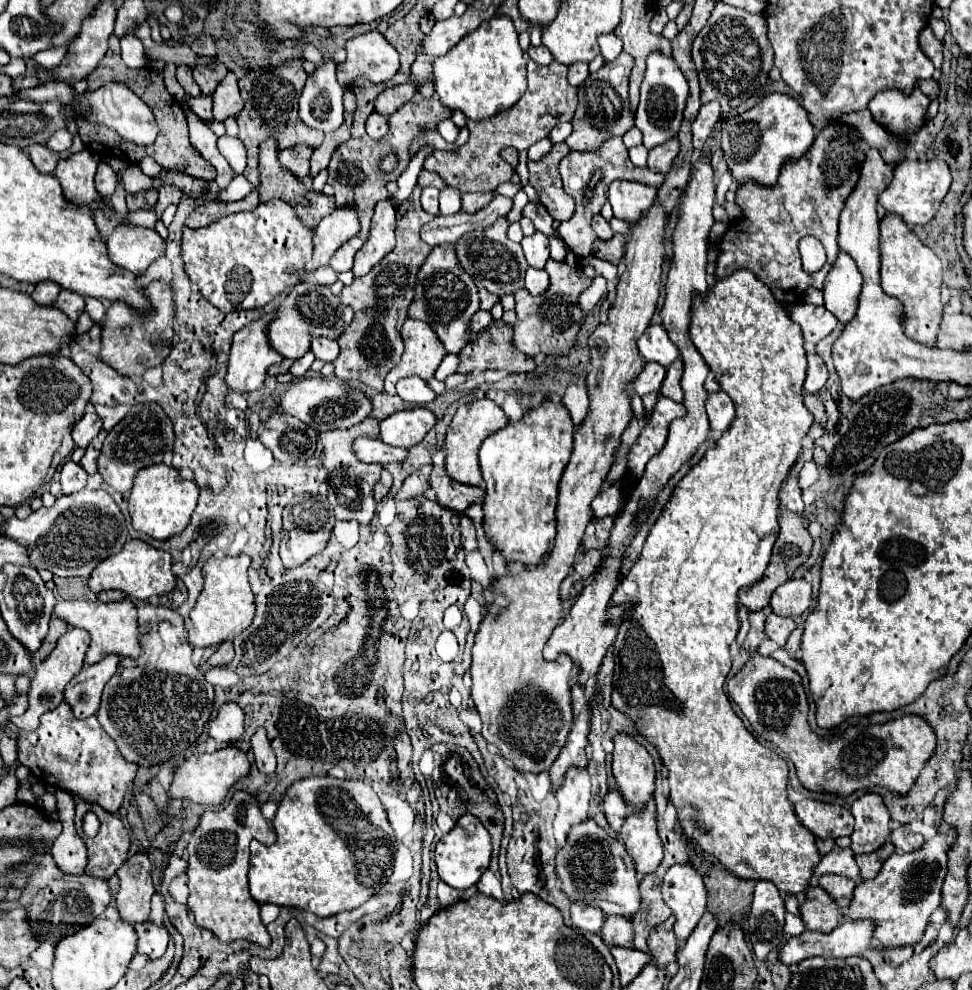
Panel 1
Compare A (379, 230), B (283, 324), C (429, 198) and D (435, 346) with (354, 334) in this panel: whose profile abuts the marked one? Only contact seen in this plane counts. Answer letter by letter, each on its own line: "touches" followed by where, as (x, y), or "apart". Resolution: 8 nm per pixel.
A: touches (391, 249)
B: touches (352, 318)
C: touches (421, 204)
D: touches (401, 355)

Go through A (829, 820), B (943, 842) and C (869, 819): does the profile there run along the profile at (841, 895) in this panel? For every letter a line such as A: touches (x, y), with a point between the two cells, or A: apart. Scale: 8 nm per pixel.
A: apart
B: touches (852, 895)
C: apart

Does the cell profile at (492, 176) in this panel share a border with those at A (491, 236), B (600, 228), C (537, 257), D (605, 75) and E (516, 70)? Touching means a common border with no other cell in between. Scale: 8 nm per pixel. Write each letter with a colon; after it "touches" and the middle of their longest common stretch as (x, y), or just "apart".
A: apart
B: apart
C: apart
D: touches (576, 104)
E: touches (510, 106)

